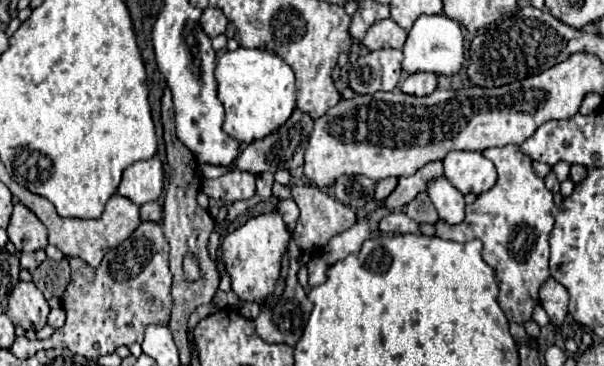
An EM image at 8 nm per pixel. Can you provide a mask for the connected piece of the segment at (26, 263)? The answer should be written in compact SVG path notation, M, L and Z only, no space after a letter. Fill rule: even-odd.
M43 250L41 252L31 252L31 254L21 254L21 268L29 270L29 272L35 272L37 266L45 260L47 260L47 256L45 256Z

